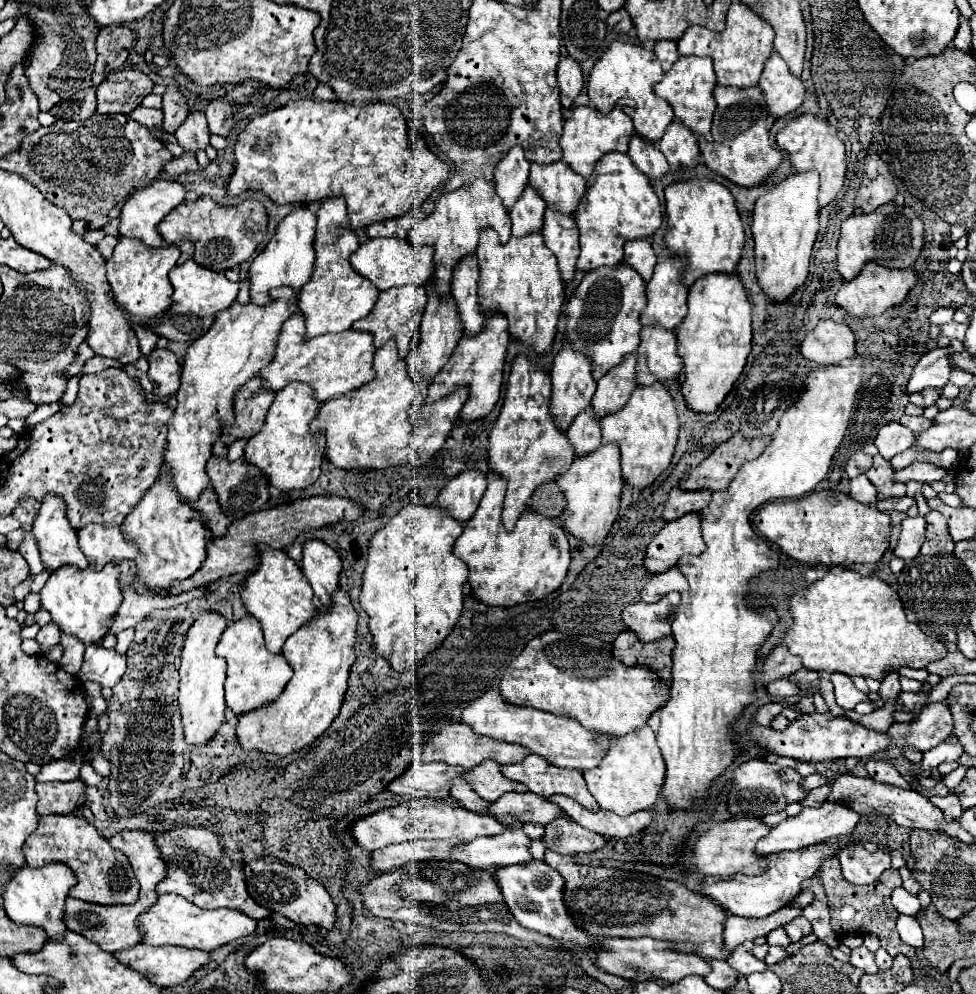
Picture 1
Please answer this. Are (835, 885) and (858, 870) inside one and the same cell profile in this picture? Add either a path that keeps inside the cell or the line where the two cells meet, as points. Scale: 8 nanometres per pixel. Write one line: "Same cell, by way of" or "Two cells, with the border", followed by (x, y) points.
Two cells, with the border (836, 856), (841, 865), (842, 877), (848, 883), (853, 883), (854, 885), (864, 886), (875, 883), (880, 878), (880, 875), (891, 866)

